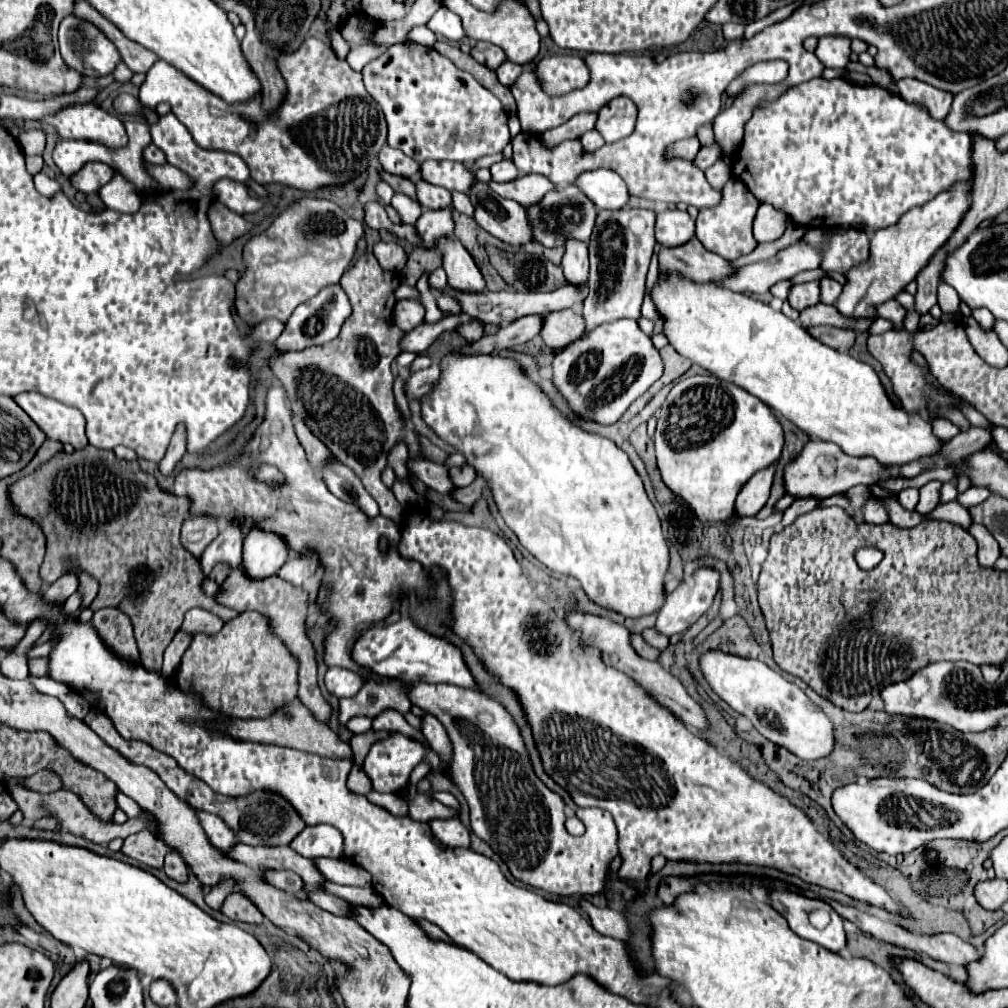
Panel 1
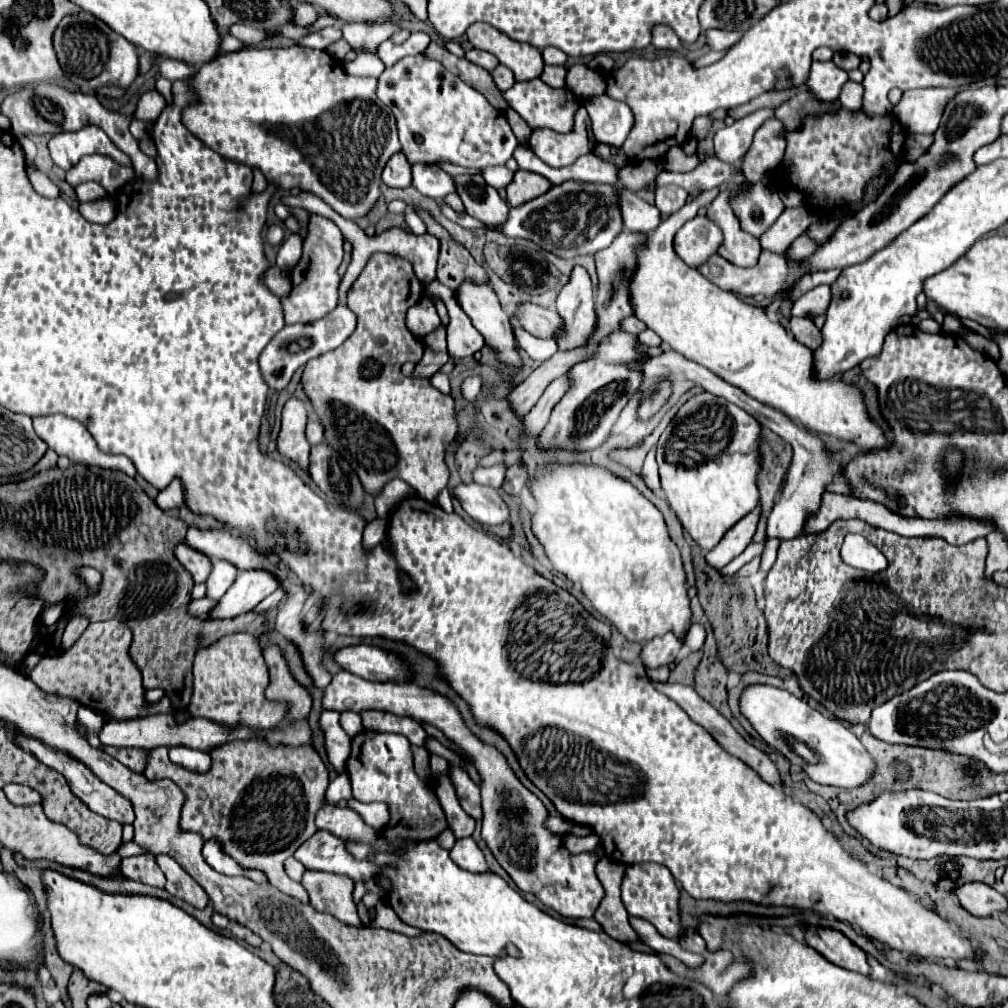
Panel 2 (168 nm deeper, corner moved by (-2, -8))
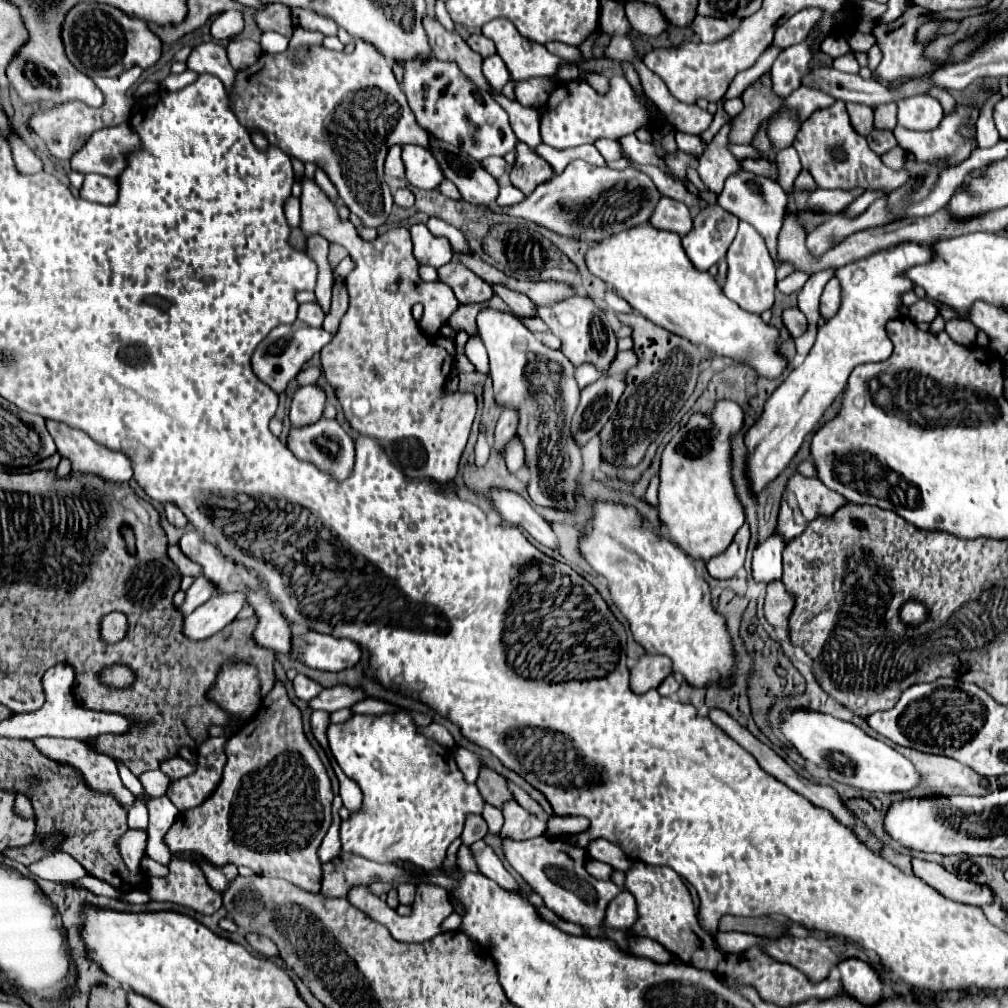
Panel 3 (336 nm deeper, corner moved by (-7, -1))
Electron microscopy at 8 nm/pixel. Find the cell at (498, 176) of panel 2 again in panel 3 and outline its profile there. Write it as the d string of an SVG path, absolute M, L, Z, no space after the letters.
M485 158L479 162L493 178L501 178L505 174L505 160L503 158Z

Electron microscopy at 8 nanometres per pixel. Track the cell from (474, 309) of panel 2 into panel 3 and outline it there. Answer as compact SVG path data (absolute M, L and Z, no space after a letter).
M485 310L477 318L477 326L479 326L479 336L489 354L495 402L501 408L513 408L519 414L519 424L517 424L515 436L521 440L521 444L525 448L525 466L531 470L531 478L527 482L529 498L533 500L533 504L549 508L549 504L557 504L557 500L561 500L561 496L553 496L553 492L549 492L547 488L541 488L541 480L537 480L537 452L541 450L541 412L537 412L537 400L533 400L533 392L529 392L529 376L531 376L531 370L541 368L541 364L547 364L547 362L561 364L561 368L563 368L561 380L565 380L565 422L569 424L569 420L573 418L573 414L579 406L579 388L577 388L577 382L573 380L573 366L559 350L545 346L515 316Z

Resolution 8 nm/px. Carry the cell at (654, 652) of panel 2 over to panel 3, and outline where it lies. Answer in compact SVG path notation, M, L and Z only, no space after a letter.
M645 654L631 668L631 690L635 694L645 694L657 688L669 674L671 674L669 658Z

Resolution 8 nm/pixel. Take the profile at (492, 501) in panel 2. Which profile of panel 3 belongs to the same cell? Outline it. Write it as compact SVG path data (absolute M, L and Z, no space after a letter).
M493 490L493 500L499 510L499 514L511 524L527 530L539 544L547 546L549 550L559 550L559 540L551 526L533 510L531 504L527 504L519 494L509 490Z

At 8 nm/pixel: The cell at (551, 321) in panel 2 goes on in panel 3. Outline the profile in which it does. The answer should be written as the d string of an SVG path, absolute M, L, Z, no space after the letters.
M493 284L491 288L493 288L493 292L495 292L501 300L505 300L505 302L513 308L513 312L517 312L519 316L535 316L535 306L533 306L533 302L531 302L527 296L523 296L521 292L513 292L513 290L509 290L509 288L505 288L505 286L499 286L499 284Z

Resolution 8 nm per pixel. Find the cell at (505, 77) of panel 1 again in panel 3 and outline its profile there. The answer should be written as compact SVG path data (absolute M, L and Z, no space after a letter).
M497 54L487 56L483 60L483 76L489 80L489 84L495 90L501 90L511 80L511 76L509 76L509 72L505 68L505 62Z

